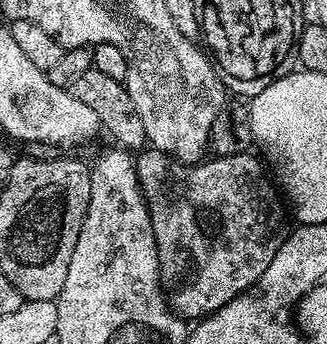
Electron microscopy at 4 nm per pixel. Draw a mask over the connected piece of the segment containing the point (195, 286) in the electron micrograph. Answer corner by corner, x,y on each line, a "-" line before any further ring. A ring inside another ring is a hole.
147,148
135,158
135,171
137,172
137,180
139,181
139,190
143,193
143,198
147,202
147,211
151,217
151,223
153,224
155,246
158,248
160,263
163,263
166,267
167,265
173,266
180,260
182,254
185,254
189,256
195,266
195,279
193,279
188,286
181,287
175,295
170,295
169,298
171,309
184,320
202,320
206,318
207,315
212,314
214,310
219,310
225,304
229,304
229,300
233,300
237,295
241,295
247,291
261,278
265,269
269,268
270,261
273,260
280,250
280,246
289,232
288,226
285,226
287,210
284,201
280,198
278,189
274,186
272,179
268,176
264,163
257,156
256,159
253,155
254,153
245,152
237,153
233,156
225,156
224,158
211,156
202,162
188,164
185,162
177,162
171,155
161,152
160,150
-
157,216
163,216
163,226
157,226

